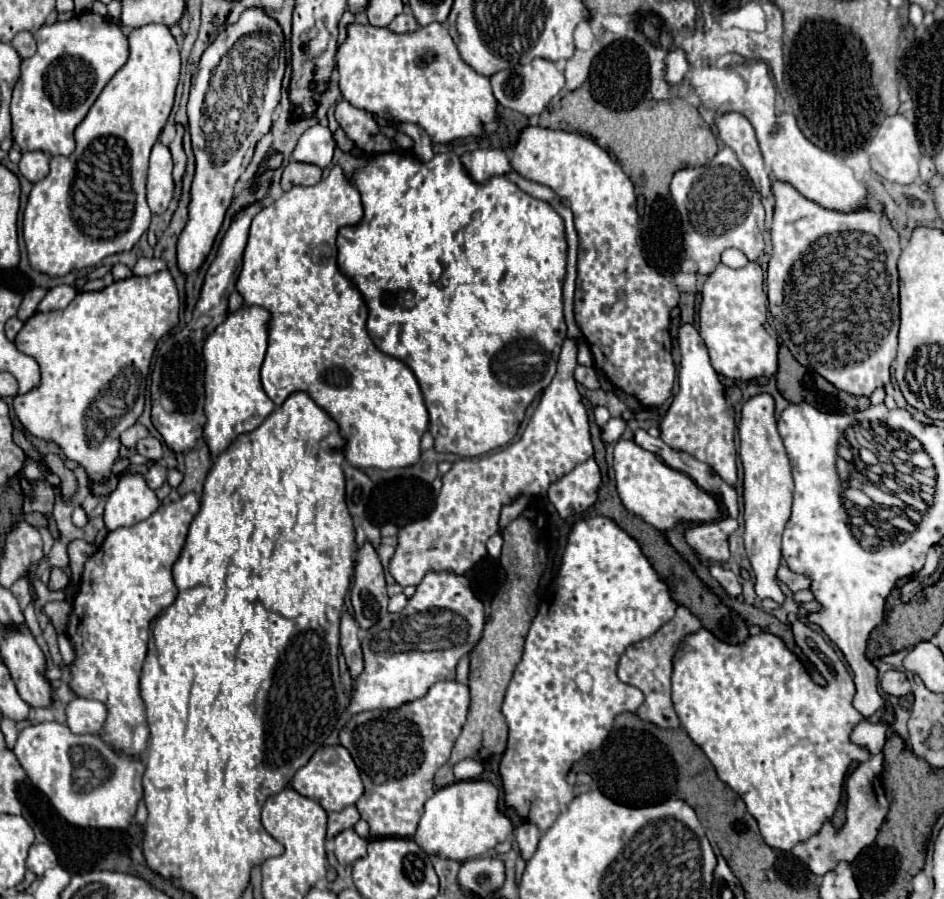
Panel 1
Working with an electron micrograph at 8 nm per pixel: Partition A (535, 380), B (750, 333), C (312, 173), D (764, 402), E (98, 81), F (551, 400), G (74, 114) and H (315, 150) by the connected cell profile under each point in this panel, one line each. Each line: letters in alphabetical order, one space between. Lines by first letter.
A
B
C
D
E G
F
H

